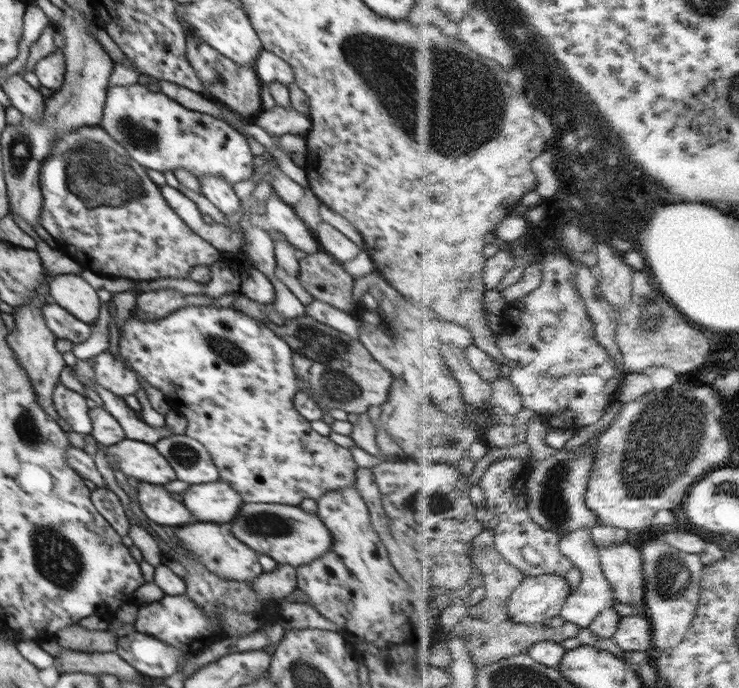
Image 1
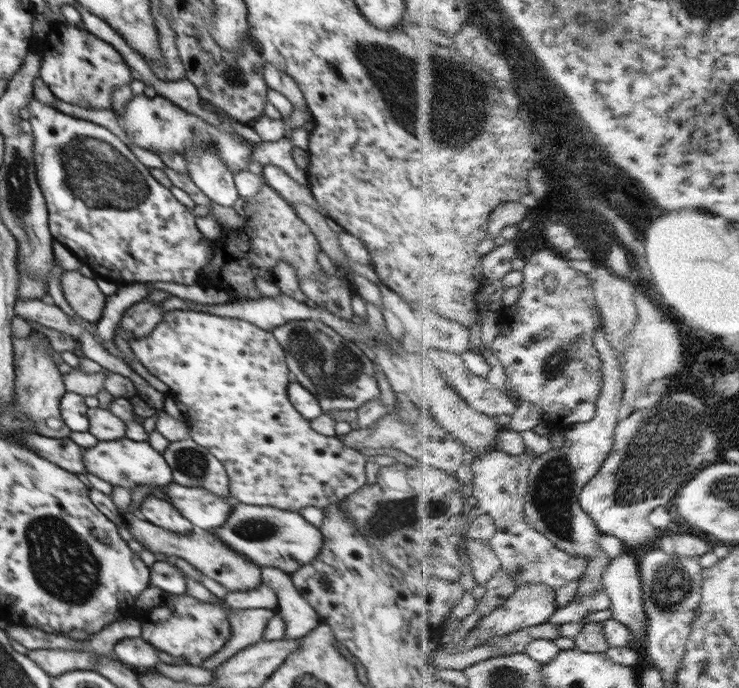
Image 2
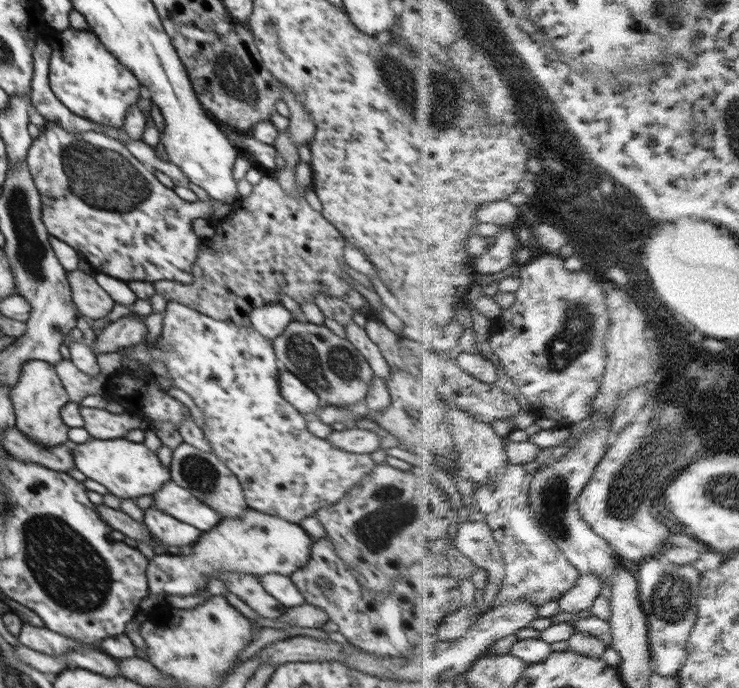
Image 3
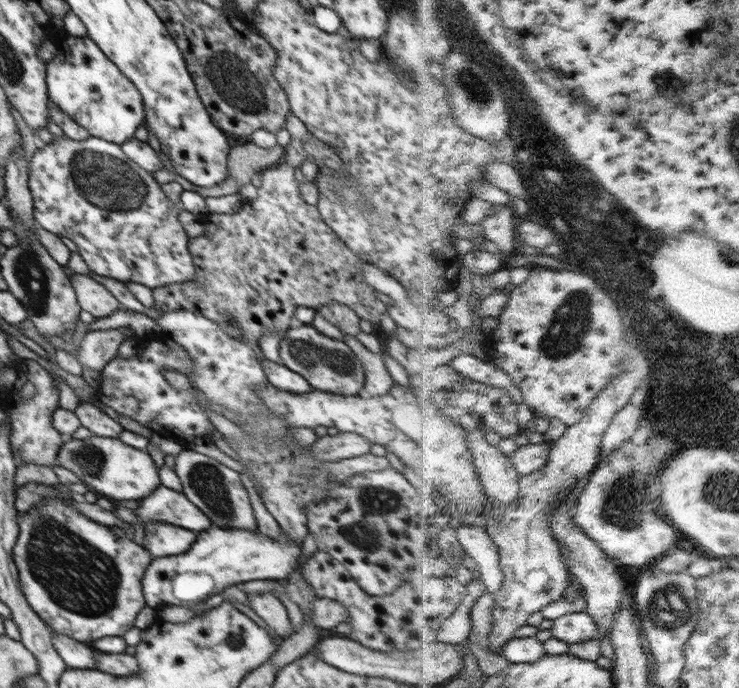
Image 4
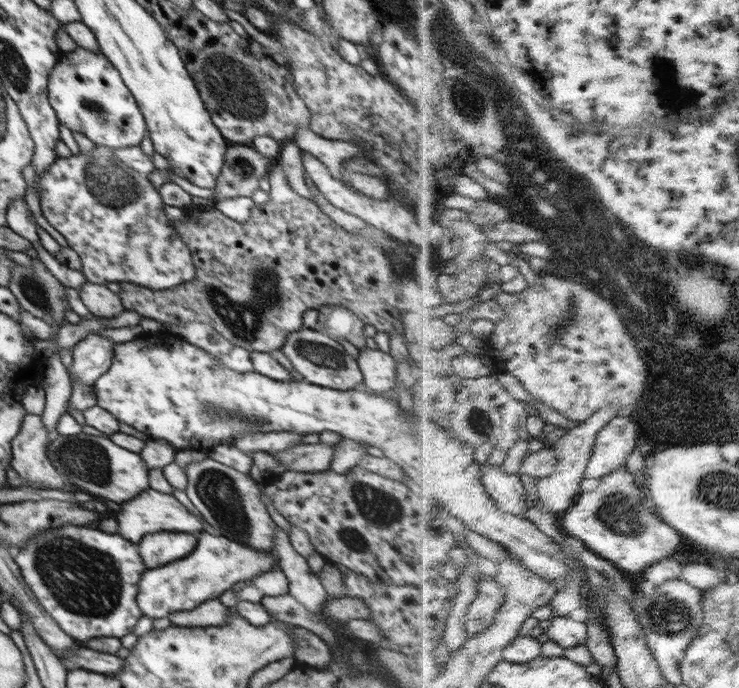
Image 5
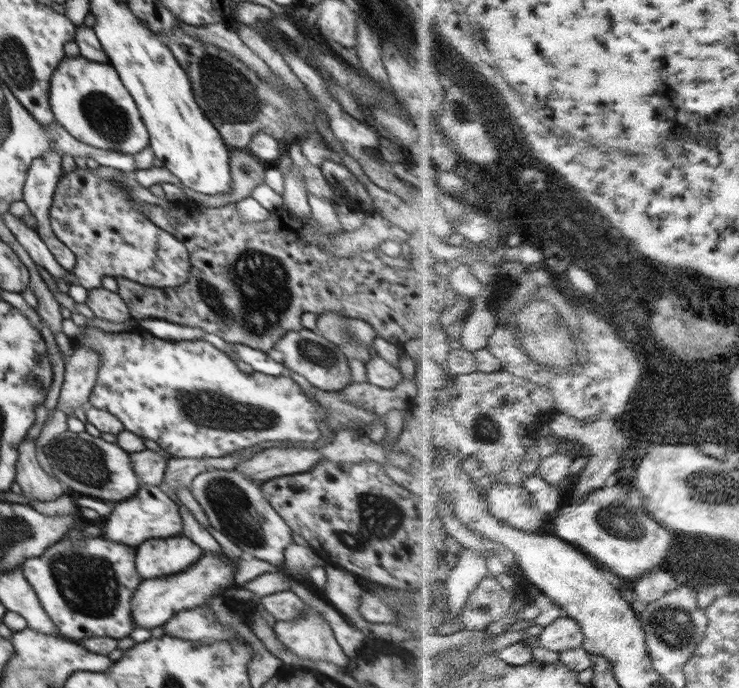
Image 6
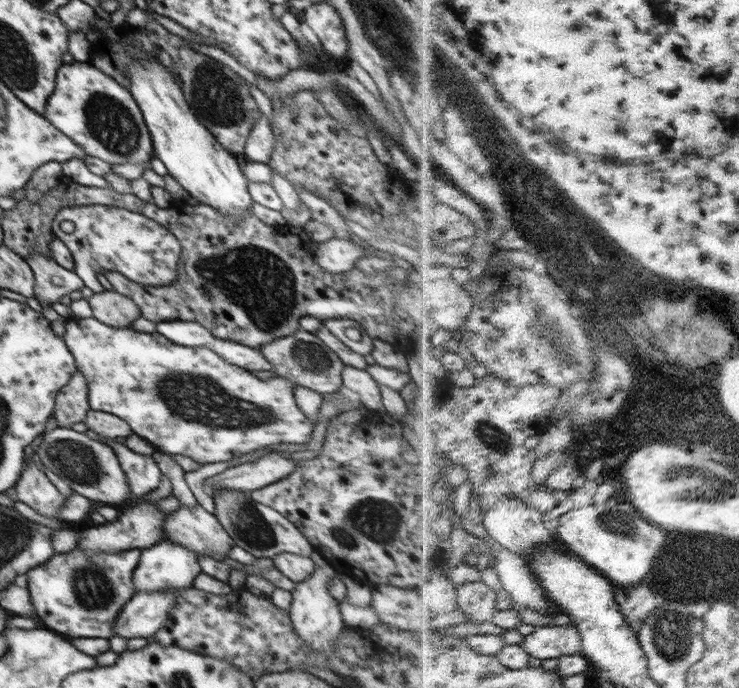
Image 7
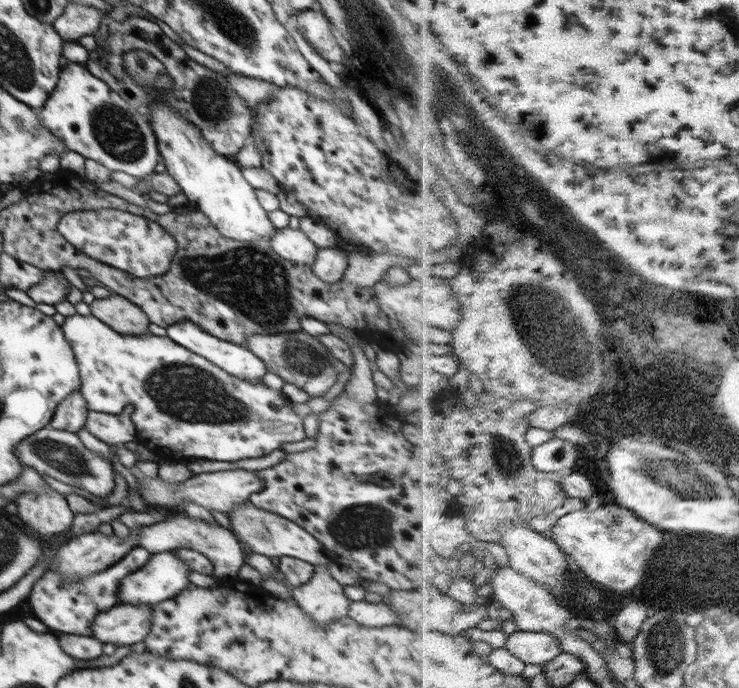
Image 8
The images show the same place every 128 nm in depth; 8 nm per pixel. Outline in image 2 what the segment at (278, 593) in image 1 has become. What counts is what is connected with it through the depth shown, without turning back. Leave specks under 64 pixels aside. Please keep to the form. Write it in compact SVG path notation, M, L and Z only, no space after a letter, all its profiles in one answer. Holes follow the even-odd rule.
M264 581L256 589L228 591L222 602L202 602L187 593L166 598L161 605L149 611L148 620L141 624L141 638L158 650L167 652L176 660L176 665L202 666L202 661L217 654L230 637L231 629L226 611L228 609L265 608L276 609L278 599L273 589Z

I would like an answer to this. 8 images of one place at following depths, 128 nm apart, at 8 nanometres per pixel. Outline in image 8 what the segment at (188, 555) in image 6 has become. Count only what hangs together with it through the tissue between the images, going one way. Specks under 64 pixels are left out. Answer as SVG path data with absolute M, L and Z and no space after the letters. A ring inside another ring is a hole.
M172 551L151 554L150 559L134 573L130 573L121 580L118 594L122 596L120 602L128 604L156 605L159 602L176 596L190 584L191 569Z

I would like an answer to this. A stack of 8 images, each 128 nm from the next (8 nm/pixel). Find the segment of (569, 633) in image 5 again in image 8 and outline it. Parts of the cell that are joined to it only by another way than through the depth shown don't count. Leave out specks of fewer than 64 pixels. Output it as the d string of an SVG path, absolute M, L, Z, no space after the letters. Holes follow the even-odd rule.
M540 631L515 632L509 636L505 646L528 665L547 665L565 653L560 637Z

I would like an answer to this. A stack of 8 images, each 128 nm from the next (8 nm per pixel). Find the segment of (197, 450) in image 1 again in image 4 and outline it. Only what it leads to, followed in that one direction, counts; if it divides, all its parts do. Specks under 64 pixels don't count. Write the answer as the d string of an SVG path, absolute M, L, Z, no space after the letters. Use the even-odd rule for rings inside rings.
M190 448L182 449L170 459L170 462L182 481L183 494L210 518L214 527L258 532L257 521L243 484L244 477L241 472L235 471L210 456L194 452Z

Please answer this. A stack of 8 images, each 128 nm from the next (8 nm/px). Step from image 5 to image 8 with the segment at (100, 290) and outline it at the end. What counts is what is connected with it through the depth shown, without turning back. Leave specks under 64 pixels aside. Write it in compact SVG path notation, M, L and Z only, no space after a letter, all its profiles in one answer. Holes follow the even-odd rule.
M114 292L109 297L95 299L89 305L92 315L120 334L148 333L149 318L140 307Z

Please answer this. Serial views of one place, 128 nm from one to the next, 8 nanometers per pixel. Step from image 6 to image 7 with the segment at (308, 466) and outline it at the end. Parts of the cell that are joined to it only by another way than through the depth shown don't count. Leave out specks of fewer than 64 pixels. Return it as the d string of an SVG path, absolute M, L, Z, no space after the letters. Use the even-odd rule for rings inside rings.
M272 451L253 462L227 468L219 475L204 481L203 490L211 496L219 488L252 492L273 485L278 479L294 472L298 460L284 458L277 451Z

